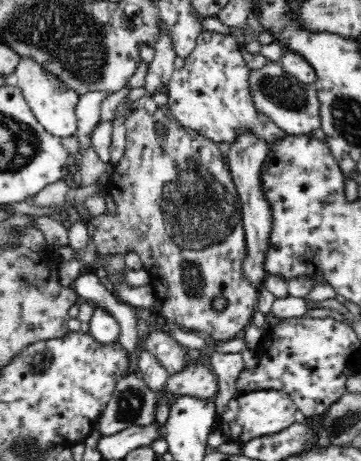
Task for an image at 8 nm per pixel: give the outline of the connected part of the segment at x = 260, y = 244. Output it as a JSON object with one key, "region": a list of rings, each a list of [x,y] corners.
{"region":[[[246,131],[230,143],[227,156],[229,170],[236,185],[240,203],[242,203],[242,225],[244,225],[244,235],[246,235],[246,258],[244,258],[242,268],[244,269],[244,275],[256,287],[262,284],[267,277],[263,262],[269,247],[268,239],[273,225],[271,208],[262,186],[262,172],[268,152],[268,143],[262,137],[254,135],[252,131]]]}

